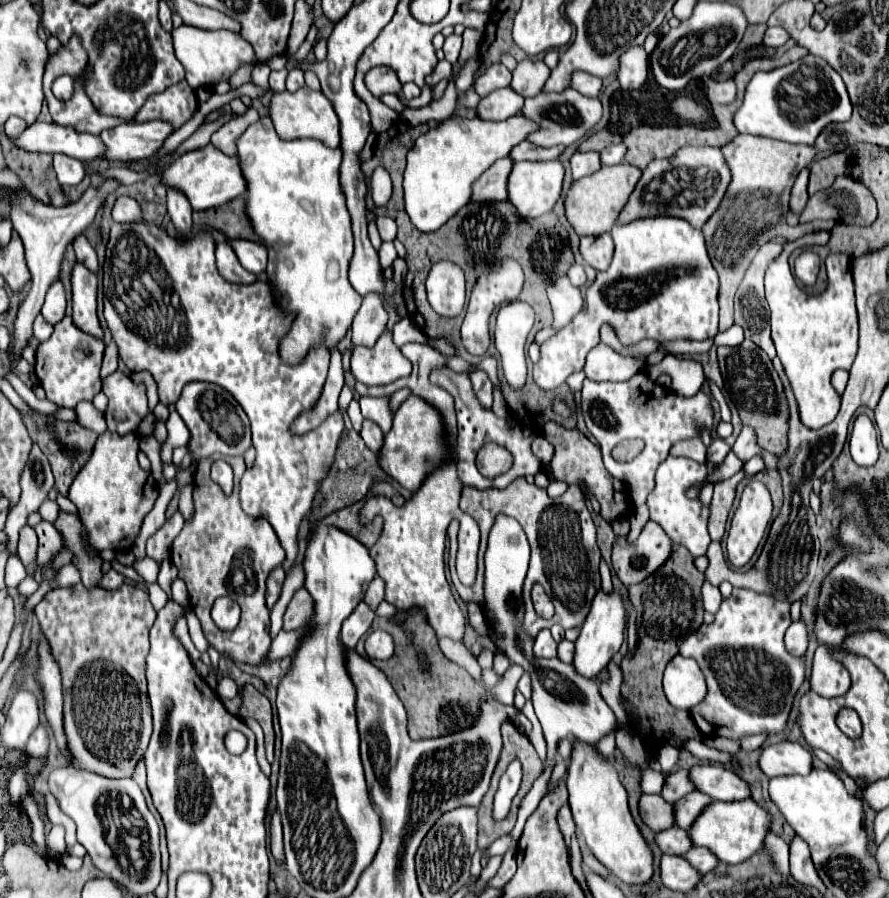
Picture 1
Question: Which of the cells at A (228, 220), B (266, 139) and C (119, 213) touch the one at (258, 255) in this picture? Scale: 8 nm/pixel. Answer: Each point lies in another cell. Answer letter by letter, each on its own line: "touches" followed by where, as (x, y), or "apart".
A: touches (246, 239)
B: touches (268, 255)
C: apart

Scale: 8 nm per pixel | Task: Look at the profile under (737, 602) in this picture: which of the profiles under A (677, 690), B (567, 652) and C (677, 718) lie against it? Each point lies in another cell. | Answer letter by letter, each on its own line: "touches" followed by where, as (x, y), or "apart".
A: touches (702, 674)
B: apart
C: touches (688, 635)

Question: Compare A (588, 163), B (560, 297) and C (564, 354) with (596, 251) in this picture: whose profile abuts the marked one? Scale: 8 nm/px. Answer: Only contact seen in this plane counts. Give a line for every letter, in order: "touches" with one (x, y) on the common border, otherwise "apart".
A: apart
B: apart
C: touches (612, 255)

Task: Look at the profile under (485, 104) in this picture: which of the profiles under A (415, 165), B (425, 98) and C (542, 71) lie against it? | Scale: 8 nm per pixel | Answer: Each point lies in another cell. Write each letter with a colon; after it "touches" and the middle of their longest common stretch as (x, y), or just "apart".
A: touches (498, 120)
B: apart
C: touches (518, 92)

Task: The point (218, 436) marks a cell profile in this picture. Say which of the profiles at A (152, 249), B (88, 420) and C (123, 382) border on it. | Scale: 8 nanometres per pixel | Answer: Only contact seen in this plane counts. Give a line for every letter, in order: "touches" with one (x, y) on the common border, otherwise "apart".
A: touches (229, 393)
B: apart
C: apart

